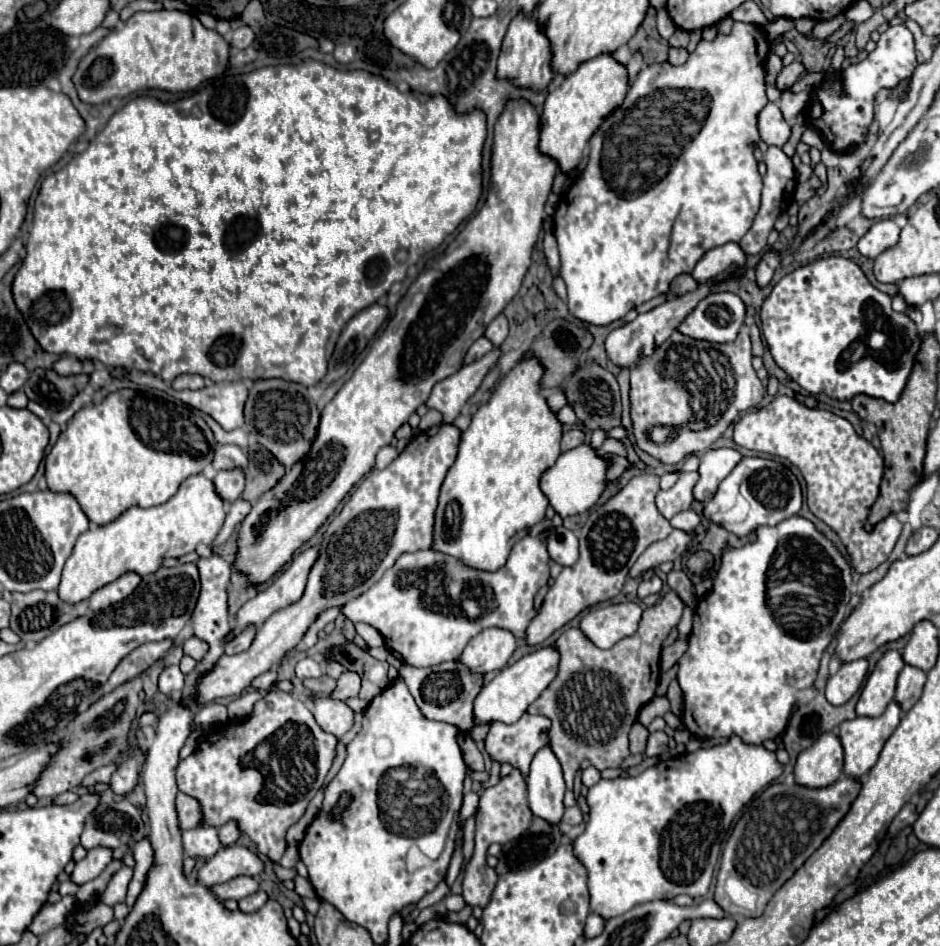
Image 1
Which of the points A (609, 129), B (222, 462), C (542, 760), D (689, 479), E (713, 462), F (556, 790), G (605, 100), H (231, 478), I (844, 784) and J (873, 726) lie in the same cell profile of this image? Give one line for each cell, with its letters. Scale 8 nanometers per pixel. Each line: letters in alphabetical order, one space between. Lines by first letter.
A
B
C F
D
E
G
H
I
J

